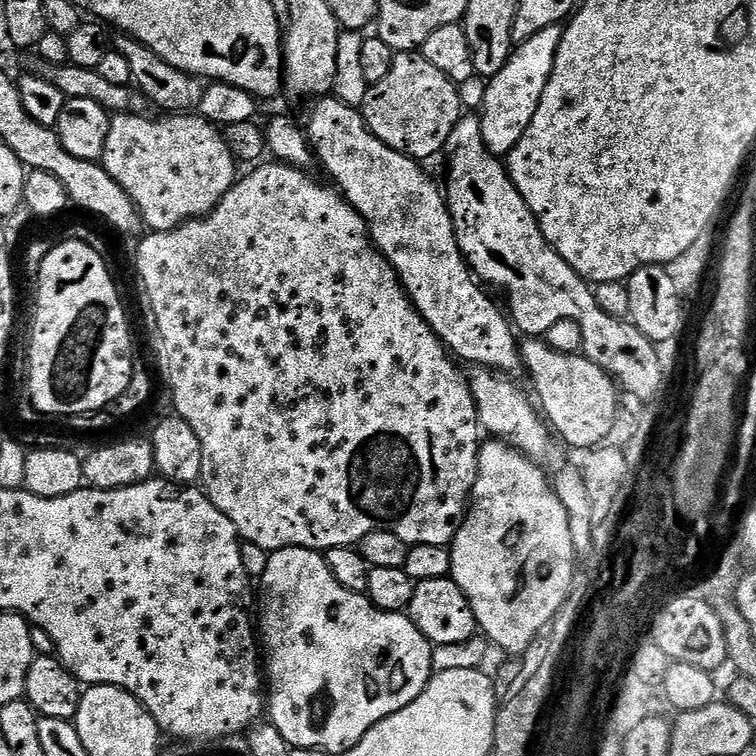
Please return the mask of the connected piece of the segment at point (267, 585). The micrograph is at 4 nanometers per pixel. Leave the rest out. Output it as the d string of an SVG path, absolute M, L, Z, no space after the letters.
M283 548L269 555L269 565L258 584L258 632L262 637L262 652L266 657L266 676L270 681L270 695L266 700L267 719L282 734L284 741L292 748L309 748L322 750L325 753L343 754L354 747L371 730L376 723L414 703L424 693L424 687L432 679L433 645L414 626L402 612L383 612L378 610L363 592L346 590L334 574L330 574L330 566L324 561L323 555L313 552L310 548Z

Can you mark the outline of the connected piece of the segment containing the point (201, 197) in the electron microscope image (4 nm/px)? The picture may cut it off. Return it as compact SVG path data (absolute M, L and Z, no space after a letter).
M121 112L113 115L110 122L110 134L106 134L106 146L104 147L102 163L106 174L110 174L110 178L114 178L114 182L118 182L122 186L122 190L126 190L128 197L136 203L136 209L140 212L141 221L153 232L169 232L178 225L185 224L187 220L199 220L201 216L207 216L208 213L215 210L218 202L231 190L238 179L238 171L236 172L238 161L230 154L221 129L217 125L211 124L209 120L203 120L199 114L164 114L159 118L161 120L155 120L152 114L138 112Z

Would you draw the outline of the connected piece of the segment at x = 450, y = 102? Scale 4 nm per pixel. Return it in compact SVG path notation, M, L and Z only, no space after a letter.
M398 52L394 58L394 66L390 66L390 74L382 78L382 82L369 87L366 98L362 105L364 120L368 123L368 128L386 146L398 150L402 154L412 157L413 160L428 162L431 156L436 156L445 151L448 147L450 130L460 120L462 115L462 103L460 100L460 89L442 70L430 62L419 52Z

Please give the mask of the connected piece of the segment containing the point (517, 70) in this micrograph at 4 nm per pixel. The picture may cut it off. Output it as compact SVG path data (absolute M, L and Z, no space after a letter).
M564 24L546 26L546 30L538 30L530 38L519 41L513 47L512 56L494 74L485 86L485 98L478 107L482 138L493 154L501 158L522 142L522 134L534 122L534 114L538 114L538 102L542 102L542 94L546 90L546 82L550 82L550 74L554 74L554 58L558 54L558 46L562 42Z

